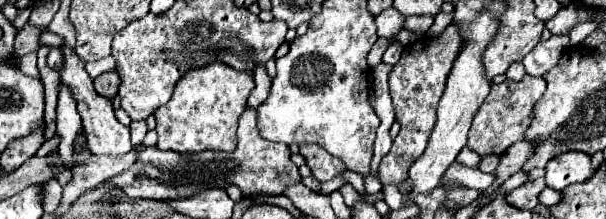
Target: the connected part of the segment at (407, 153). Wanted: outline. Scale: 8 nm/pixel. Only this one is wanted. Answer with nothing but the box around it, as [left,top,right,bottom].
[380,23,462,185]

